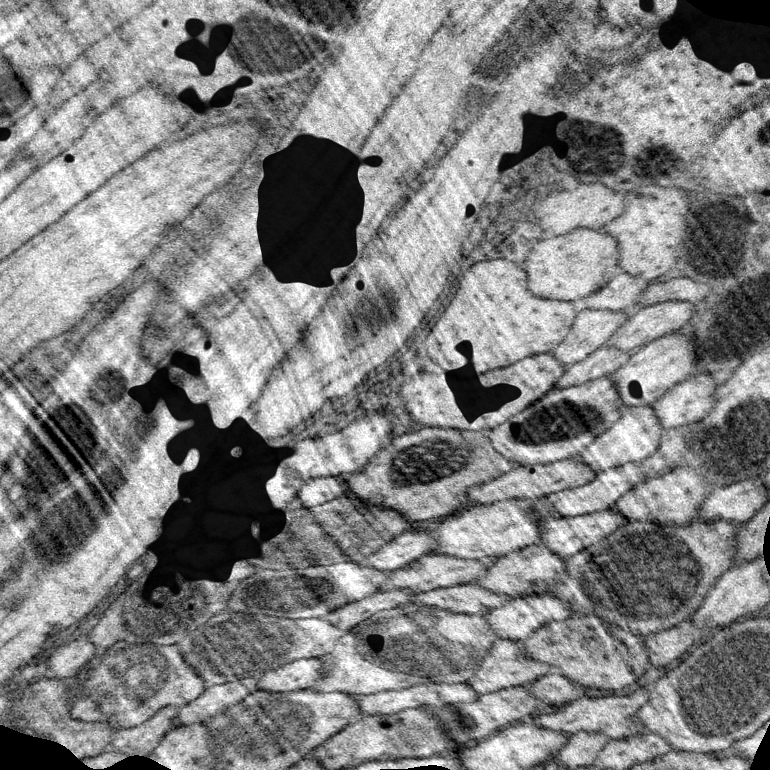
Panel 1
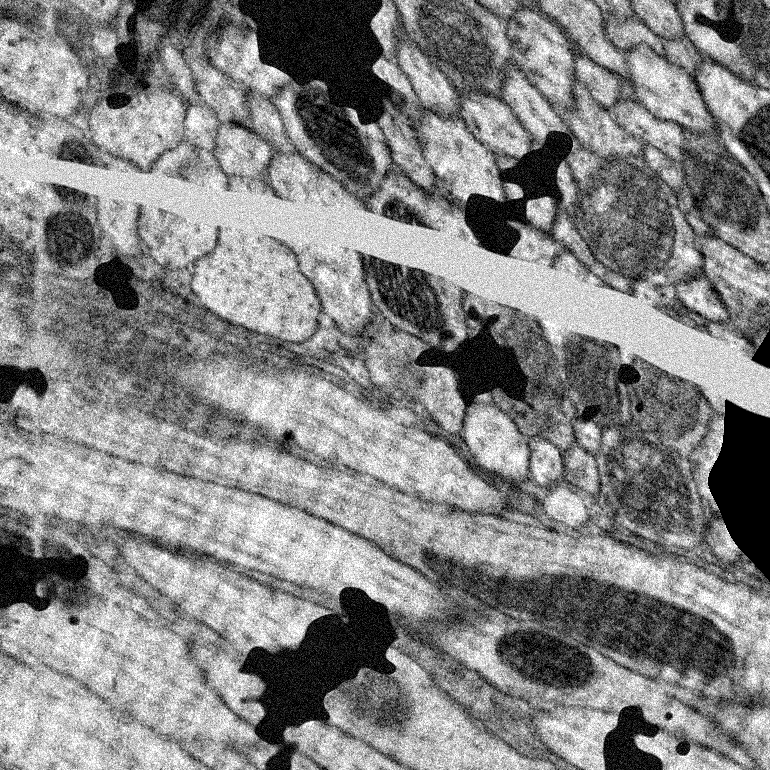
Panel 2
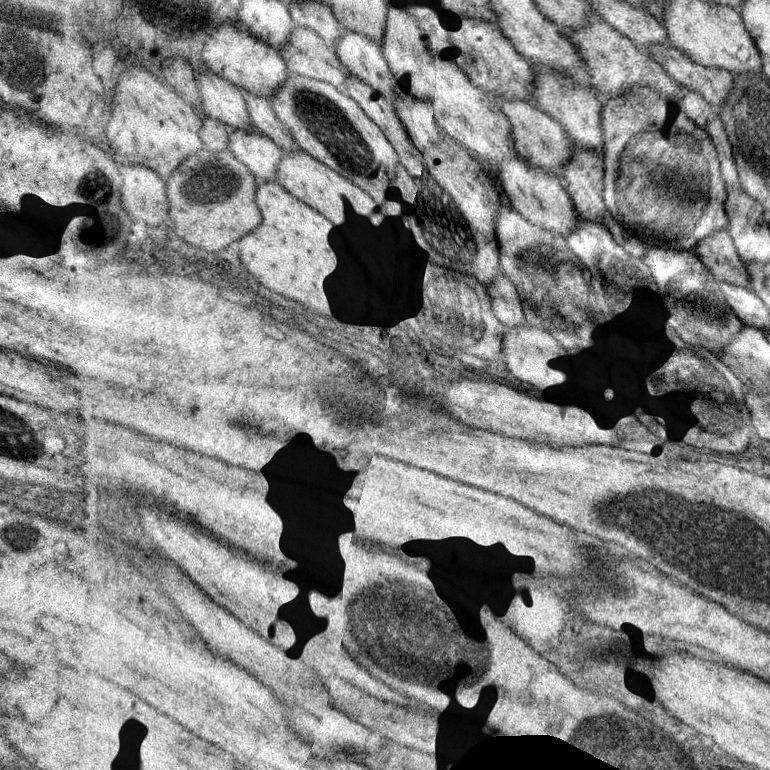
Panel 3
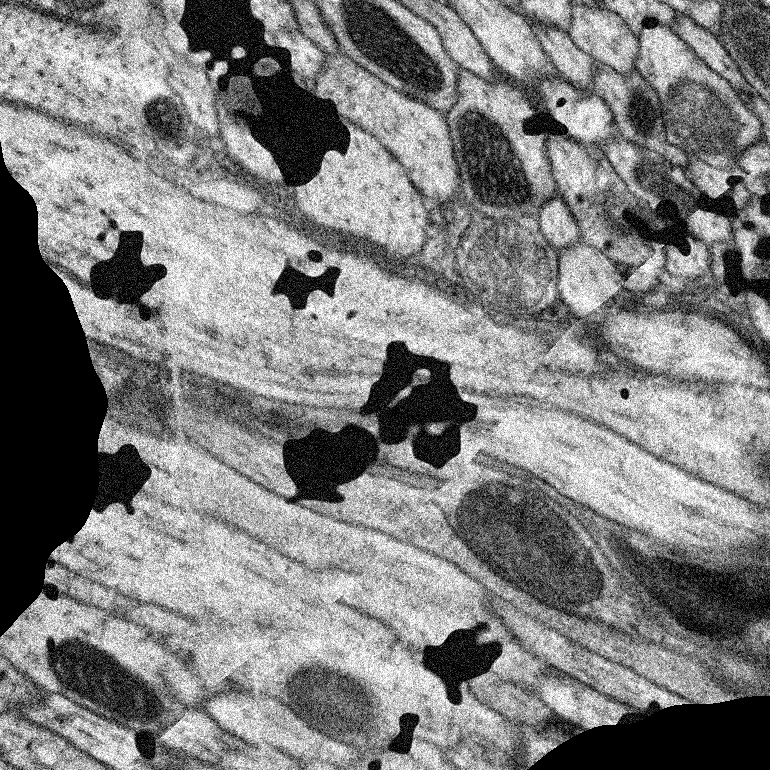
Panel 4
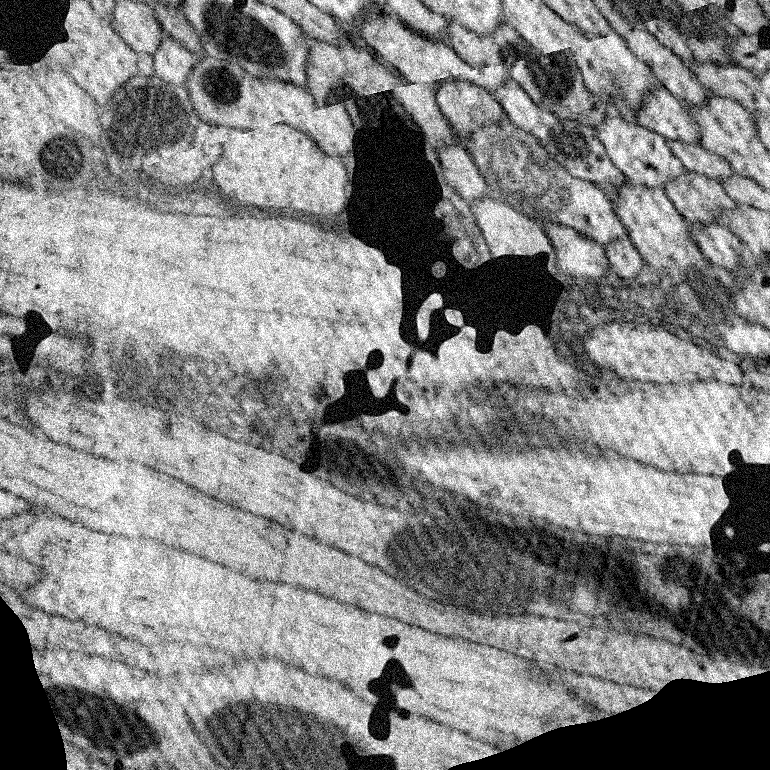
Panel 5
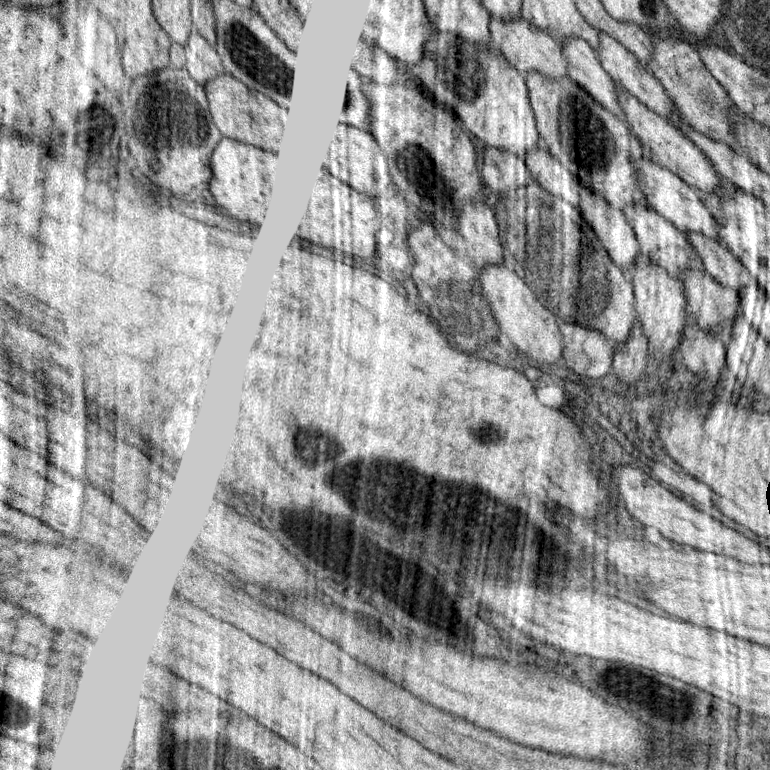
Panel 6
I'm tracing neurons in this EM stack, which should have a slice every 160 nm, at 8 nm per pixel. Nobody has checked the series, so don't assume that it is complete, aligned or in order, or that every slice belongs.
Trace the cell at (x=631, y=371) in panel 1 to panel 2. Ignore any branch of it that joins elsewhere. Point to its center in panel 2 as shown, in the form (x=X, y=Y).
(x=251, y=59)

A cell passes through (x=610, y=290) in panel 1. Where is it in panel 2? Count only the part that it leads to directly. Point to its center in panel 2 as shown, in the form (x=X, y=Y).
(x=202, y=124)

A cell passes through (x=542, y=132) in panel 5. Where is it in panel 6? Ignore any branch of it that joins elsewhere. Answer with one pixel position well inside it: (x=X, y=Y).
(x=613, y=226)

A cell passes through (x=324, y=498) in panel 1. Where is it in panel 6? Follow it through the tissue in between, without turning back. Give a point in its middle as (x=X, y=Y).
(x=484, y=244)

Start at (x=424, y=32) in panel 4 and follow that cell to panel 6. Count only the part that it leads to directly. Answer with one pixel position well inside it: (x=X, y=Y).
(x=248, y=48)

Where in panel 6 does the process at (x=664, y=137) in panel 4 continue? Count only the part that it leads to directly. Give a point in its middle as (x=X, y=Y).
(x=601, y=148)

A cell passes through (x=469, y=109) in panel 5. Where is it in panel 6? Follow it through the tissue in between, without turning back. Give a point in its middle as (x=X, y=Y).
(x=502, y=173)

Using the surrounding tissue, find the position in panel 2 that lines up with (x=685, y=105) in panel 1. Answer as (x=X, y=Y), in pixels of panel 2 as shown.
(x=4, y=181)

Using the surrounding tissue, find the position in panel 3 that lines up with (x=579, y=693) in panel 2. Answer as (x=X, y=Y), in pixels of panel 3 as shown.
(x=645, y=619)

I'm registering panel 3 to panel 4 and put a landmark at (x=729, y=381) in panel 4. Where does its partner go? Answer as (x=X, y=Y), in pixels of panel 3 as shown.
(x=641, y=453)

